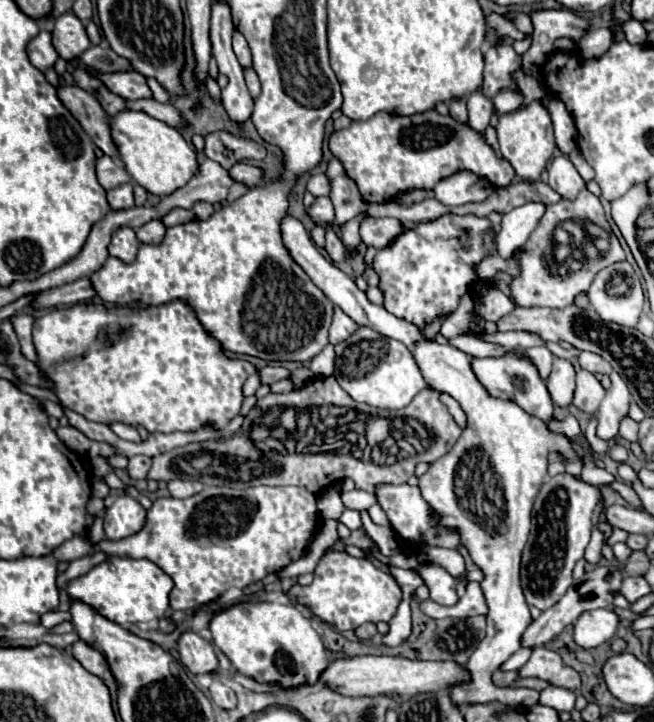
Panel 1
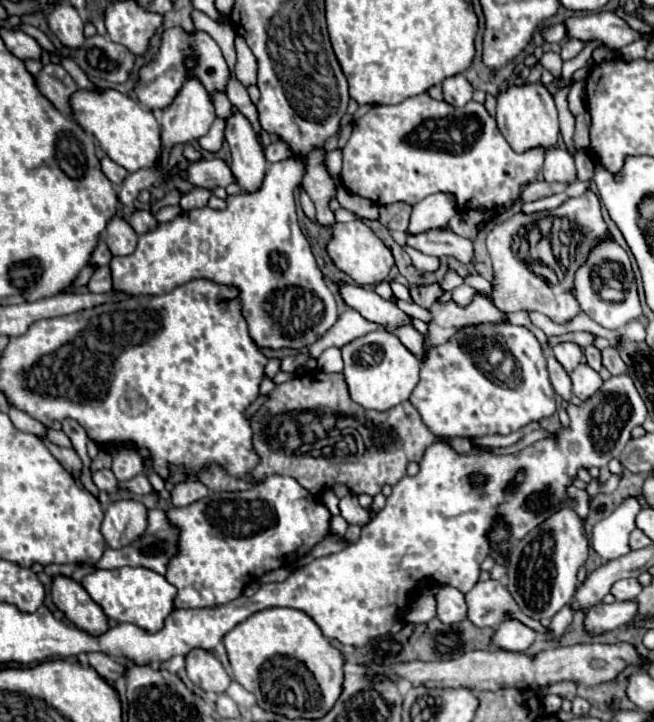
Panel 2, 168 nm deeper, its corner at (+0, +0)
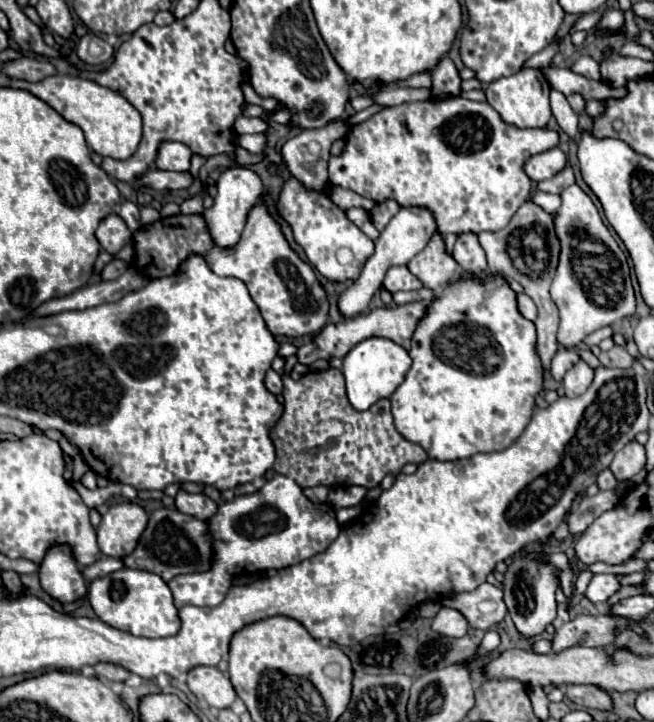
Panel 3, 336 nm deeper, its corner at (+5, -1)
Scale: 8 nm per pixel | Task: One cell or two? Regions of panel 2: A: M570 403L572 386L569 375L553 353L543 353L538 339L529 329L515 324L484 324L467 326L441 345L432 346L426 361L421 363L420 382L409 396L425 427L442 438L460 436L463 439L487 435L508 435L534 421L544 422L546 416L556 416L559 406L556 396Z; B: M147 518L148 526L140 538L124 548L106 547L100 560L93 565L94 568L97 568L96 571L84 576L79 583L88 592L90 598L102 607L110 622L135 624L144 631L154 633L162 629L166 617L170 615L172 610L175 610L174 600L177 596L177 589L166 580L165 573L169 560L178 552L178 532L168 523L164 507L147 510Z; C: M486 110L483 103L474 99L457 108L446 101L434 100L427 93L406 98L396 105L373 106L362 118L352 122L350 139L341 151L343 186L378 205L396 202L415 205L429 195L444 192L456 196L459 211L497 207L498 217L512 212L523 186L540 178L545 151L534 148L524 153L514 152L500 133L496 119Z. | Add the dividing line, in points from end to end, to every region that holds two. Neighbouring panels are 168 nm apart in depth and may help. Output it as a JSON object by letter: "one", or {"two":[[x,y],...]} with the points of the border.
{"A":{"two":[[545,353],[544,361],[548,372],[548,379],[557,394]]},"B":{"two":[[97,569],[111,569],[122,565],[141,565],[164,575]]},"C":"one"}

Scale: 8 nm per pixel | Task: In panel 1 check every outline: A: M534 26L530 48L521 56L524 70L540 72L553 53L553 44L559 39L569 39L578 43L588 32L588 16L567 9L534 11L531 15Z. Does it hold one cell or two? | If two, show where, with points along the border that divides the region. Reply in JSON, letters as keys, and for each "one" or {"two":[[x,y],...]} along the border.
{"A":"one"}

